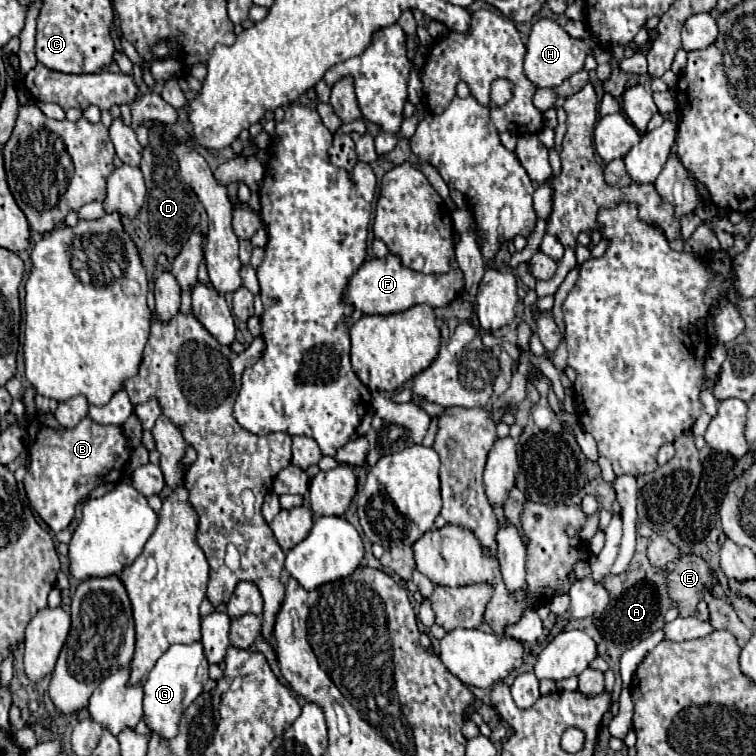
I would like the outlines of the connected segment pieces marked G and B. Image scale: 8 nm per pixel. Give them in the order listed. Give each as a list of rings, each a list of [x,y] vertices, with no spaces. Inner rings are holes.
[[[200,641],[188,645],[172,645],[148,673],[144,683],[144,719],[148,727],[162,737],[170,739],[178,733],[178,721],[188,705],[202,693],[208,681],[208,659]]]
[[[40,413],[30,421],[28,439],[30,463],[24,477],[24,489],[32,509],[54,533],[72,523],[76,505],[86,503],[92,497],[92,491],[102,485],[116,483],[122,477],[122,471],[134,451],[122,427],[96,425],[90,417],[84,417],[76,427],[66,429],[52,413]]]

